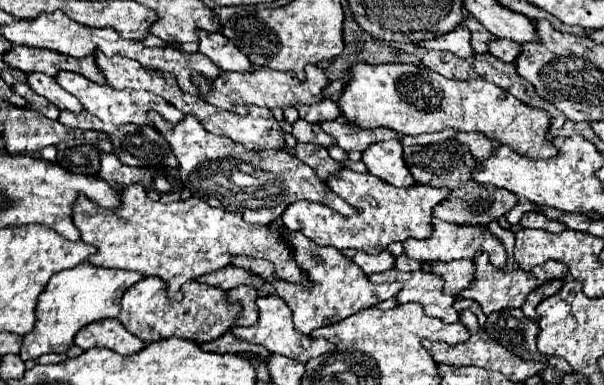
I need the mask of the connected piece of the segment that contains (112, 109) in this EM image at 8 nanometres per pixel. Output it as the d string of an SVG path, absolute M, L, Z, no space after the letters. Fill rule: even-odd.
M63 71L55 79L57 79L57 83L65 91L69 91L71 95L75 95L81 101L85 111L89 111L91 115L99 117L105 123L115 123L115 125L123 125L123 123L151 125L151 117L149 117L151 111L155 111L157 115L161 115L167 121L181 121L183 119L181 111L177 111L171 103L167 103L165 99L161 99L157 95L151 95L151 93L143 93L143 91L117 91L117 89L109 87L109 85L97 85L93 81L87 81L85 77L79 77L77 73L71 73L71 71Z

